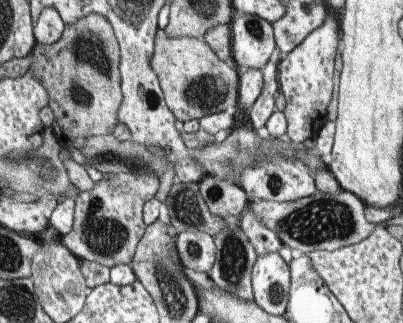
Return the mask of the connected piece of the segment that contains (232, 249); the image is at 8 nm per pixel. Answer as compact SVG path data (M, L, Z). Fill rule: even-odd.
M227 225L222 231L214 236L215 241L215 262L207 275L214 281L218 288L236 295L236 299L243 302L254 302L251 273L257 260L257 253L252 247L246 234L240 225Z

